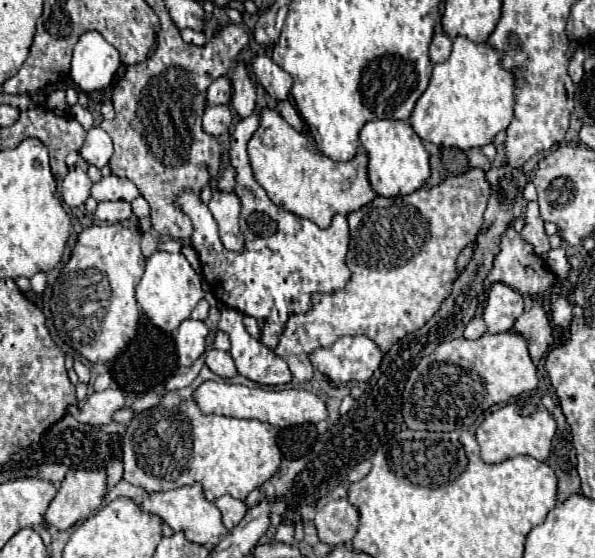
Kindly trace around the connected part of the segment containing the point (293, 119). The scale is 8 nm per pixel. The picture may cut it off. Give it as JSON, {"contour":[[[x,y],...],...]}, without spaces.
{"contour":[[[288,100],[280,102],[280,116],[282,116],[294,130],[298,130],[298,132],[304,130],[304,122],[302,122],[302,118],[298,116],[298,112],[294,110],[294,106],[292,106]]]}

